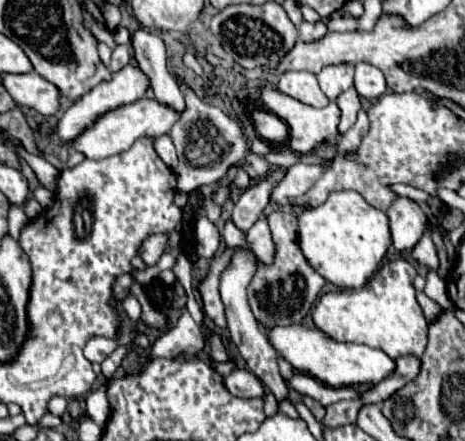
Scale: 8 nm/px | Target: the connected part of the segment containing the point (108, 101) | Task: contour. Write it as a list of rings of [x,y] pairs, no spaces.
[[[132,64],[124,66],[124,68],[118,70],[118,72],[112,72],[112,78],[110,78],[110,80],[104,80],[104,82],[100,82],[98,86],[94,86],[88,94],[84,94],[80,100],[76,100],[76,102],[64,112],[64,116],[58,120],[58,124],[56,124],[56,128],[54,128],[54,134],[56,134],[56,138],[58,138],[58,144],[60,144],[60,146],[68,146],[68,144],[70,144],[72,140],[76,140],[90,124],[94,124],[100,116],[104,116],[106,112],[110,112],[110,110],[114,110],[114,108],[120,108],[120,106],[124,106],[124,104],[130,104],[130,102],[140,100],[140,98],[146,94],[148,88],[150,88],[148,76],[146,76],[140,68],[136,68],[136,66],[132,66]]]

